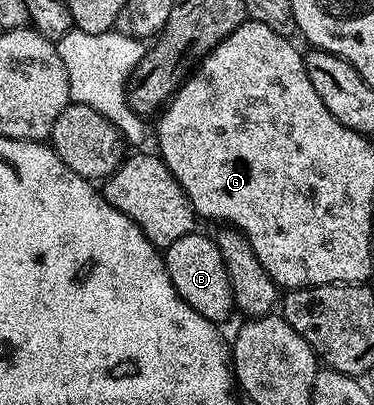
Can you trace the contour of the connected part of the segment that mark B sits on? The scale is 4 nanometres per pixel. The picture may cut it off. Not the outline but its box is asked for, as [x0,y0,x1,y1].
[165,230,234,326]

